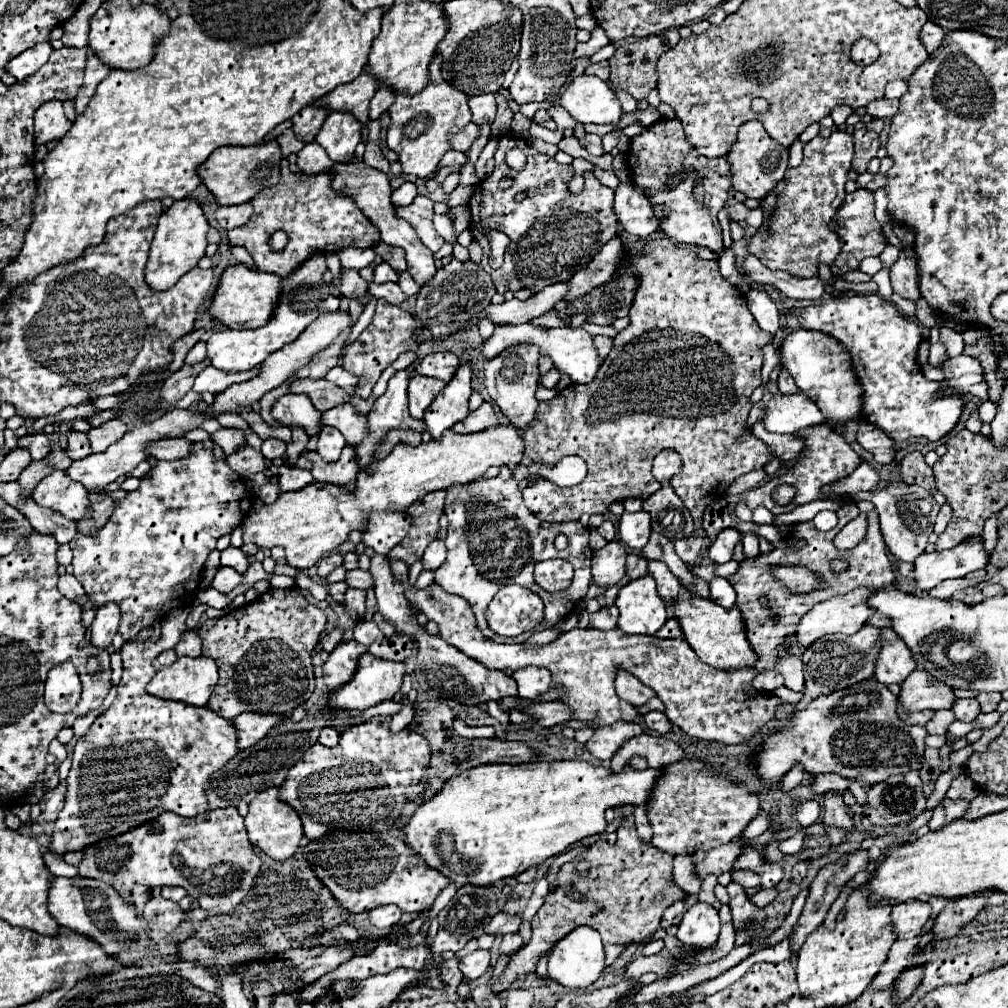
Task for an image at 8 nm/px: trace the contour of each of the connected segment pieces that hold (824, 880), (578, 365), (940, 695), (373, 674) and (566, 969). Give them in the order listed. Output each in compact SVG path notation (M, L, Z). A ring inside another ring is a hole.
M856 850L856 852L850 852L850 854L840 856L834 864L830 864L830 866L826 866L824 870L818 872L818 876L814 878L814 882L812 882L812 886L810 886L810 894L808 894L808 900L806 900L806 904L804 904L804 910L802 910L802 914L800 914L800 918L798 918L798 922L796 922L794 930L792 930L792 934L788 936L792 956L798 954L798 950L800 950L802 944L806 942L808 934L814 932L814 930L824 922L826 912L830 910L832 902L838 898L838 894L840 894L840 890L842 890L842 882L848 882L856 872L860 872L862 868L866 868L866 864L868 864L868 854L866 854L866 850Z
M522 324L522 326L496 326L496 332L490 340L484 342L482 352L484 356L490 360L494 356L498 356L504 348L514 346L514 344L524 344L524 342L532 342L536 346L540 346L540 354L550 356L554 360L554 366L568 374L572 378L574 384L588 384L594 380L598 368L602 366L602 358L598 356L596 348L594 348L594 338L584 330L584 328L540 328L540 326L532 326L532 324Z
M914 670L900 690L900 706L906 710L944 710L952 708L954 700L952 688L926 670Z
M366 652L358 662L358 670L356 670L356 676L352 678L352 682L342 686L342 690L336 690L334 694L328 694L326 704L330 708L342 708L342 710L366 710L380 702L392 700L394 694L400 690L404 676L406 676L406 666L402 662L382 660L382 658L376 658L370 652Z
M580 926L578 930L572 930L566 938L562 938L562 942L558 942L554 950L548 954L548 976L556 980L558 984L572 988L572 990L588 988L600 978L602 970L606 968L604 958L606 956L604 956L600 934L596 930L590 930L588 926L586 928Z

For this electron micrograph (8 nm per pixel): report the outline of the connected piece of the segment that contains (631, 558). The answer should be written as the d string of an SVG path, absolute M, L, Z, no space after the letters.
M630 552L628 558L626 558L626 574L634 580L634 578L640 578L640 576L646 576L648 574L648 560L640 554L634 554Z

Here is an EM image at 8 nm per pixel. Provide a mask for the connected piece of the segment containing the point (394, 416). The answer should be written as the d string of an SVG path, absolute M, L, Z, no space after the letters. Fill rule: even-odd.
M400 370L396 372L390 380L388 380L388 390L374 402L372 410L368 412L368 436L356 444L354 448L354 456L356 456L356 462L358 462L358 470L360 472L368 472L370 470L370 464L376 460L374 458L374 452L378 450L378 446L384 442L386 434L390 430L396 430L396 428L402 428L402 430L414 430L414 432L426 432L426 424L424 420L416 420L416 418L410 418L408 414L408 396L406 396L406 388L408 388L408 380L410 380L410 372L408 370Z

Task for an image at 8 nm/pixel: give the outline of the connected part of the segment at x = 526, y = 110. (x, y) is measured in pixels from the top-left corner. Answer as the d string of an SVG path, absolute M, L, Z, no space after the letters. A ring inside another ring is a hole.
M564 86L559 89L559 94L556 101L545 100L542 102L532 102L520 106L520 112L527 118L532 119L538 109L547 109L547 107L560 106L560 96L564 93Z

